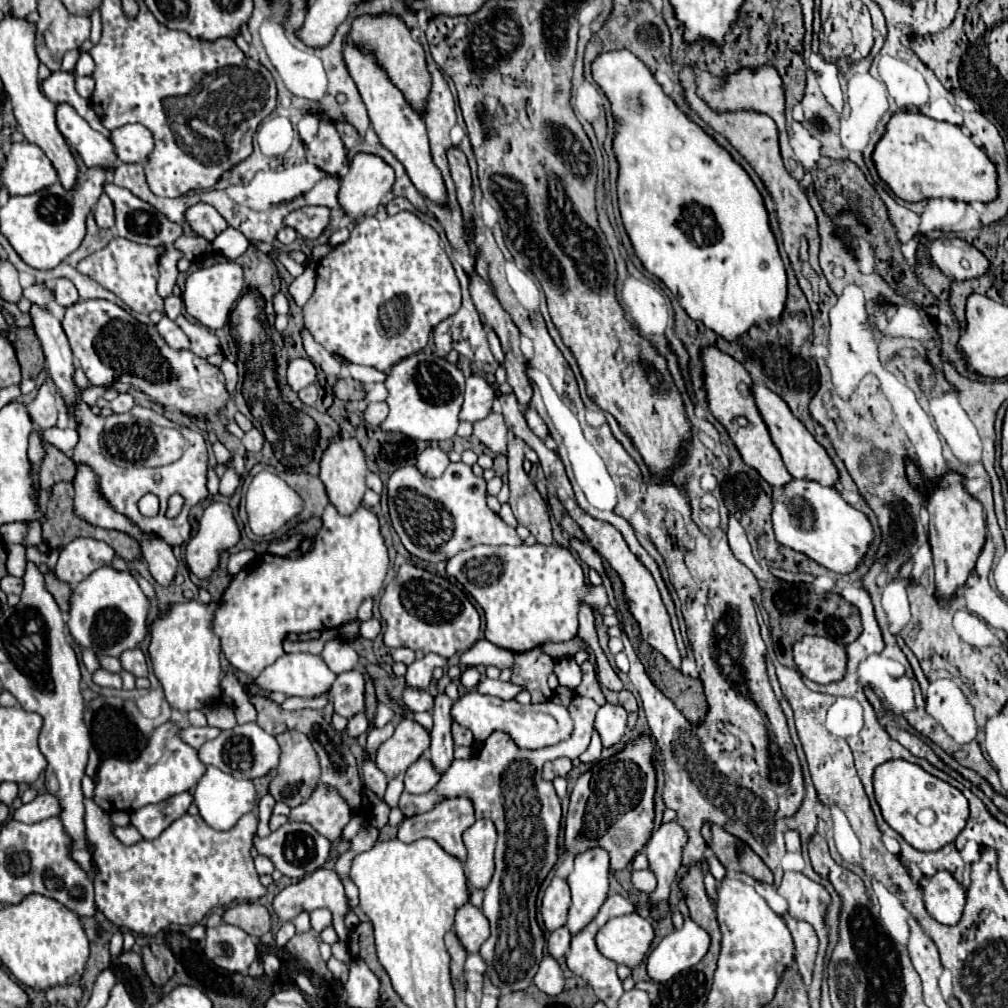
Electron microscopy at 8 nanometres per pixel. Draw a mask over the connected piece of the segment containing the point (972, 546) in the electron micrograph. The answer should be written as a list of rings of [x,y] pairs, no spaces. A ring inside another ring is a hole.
[[[953,470],[945,476],[945,484],[933,484],[933,492],[927,496],[929,512],[929,542],[935,562],[935,586],[943,600],[951,598],[959,586],[967,582],[969,572],[975,568],[977,556],[983,548],[987,528],[983,504],[973,498],[965,488],[965,478]]]

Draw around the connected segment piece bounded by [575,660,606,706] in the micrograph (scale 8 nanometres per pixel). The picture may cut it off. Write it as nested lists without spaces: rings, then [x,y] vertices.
[[[587,660],[581,664],[581,670],[583,670],[583,682],[575,688],[575,692],[579,696],[585,696],[585,698],[591,698],[595,700],[599,706],[603,706],[606,703],[605,696],[601,692],[601,686],[597,682],[597,674],[595,674],[595,666]]]

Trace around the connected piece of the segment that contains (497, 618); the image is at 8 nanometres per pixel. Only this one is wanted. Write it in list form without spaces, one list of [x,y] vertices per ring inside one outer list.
[[[519,544],[519,546],[473,546],[469,550],[459,552],[457,556],[449,558],[447,572],[455,576],[465,590],[479,602],[479,606],[485,610],[485,638],[493,642],[495,646],[513,650],[513,652],[525,652],[539,644],[547,642],[567,642],[577,634],[577,614],[581,604],[589,604],[599,616],[603,616],[603,608],[609,606],[607,592],[603,586],[591,586],[585,582],[585,574],[573,552],[559,544],[539,544],[533,546]]]

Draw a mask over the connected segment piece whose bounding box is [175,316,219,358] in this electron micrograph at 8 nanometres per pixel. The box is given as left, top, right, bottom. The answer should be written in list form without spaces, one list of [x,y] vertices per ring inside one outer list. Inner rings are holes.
[[[177,316],[175,320],[179,324],[179,328],[191,338],[191,350],[197,356],[211,356],[215,352],[219,352],[219,338],[205,326],[197,324],[197,322],[189,322],[185,316]]]

